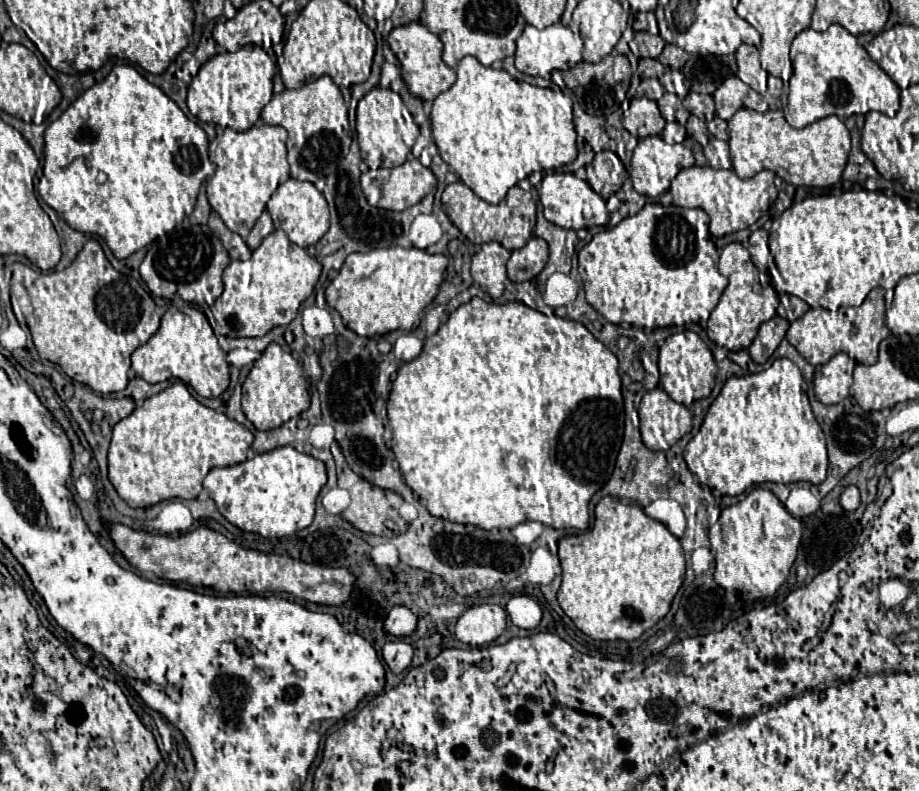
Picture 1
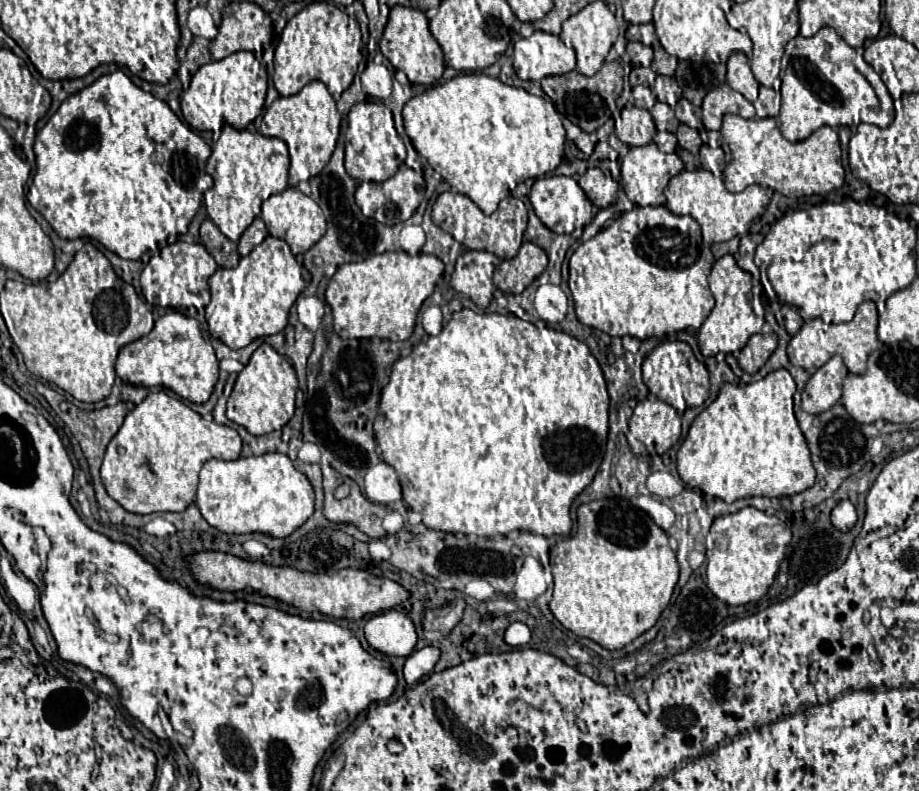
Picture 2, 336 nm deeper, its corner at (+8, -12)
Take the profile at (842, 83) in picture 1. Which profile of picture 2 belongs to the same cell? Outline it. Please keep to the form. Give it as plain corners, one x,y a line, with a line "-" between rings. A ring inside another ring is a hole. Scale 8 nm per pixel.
823,27
813,37
793,37
787,47
785,55
781,59
781,113
779,113
779,129
785,139
789,141
801,141
807,139
813,131
817,131
823,125
829,127
843,127
843,125
859,125
859,123
873,123
877,127
887,127
893,117
893,99
881,81
881,77
873,71
871,65
865,63
865,59
849,47
835,29

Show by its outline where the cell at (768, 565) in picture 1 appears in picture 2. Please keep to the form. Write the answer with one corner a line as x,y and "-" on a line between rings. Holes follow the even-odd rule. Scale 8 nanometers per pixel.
755,507
717,517
705,539
707,587
727,605
745,605
759,601
779,571
785,547
791,541
791,529
775,515
767,515

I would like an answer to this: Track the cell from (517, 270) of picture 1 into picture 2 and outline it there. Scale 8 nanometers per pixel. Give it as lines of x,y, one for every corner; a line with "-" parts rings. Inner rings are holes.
525,241
513,259
505,259
493,275
493,283
503,293
523,293
547,269
547,255
539,245

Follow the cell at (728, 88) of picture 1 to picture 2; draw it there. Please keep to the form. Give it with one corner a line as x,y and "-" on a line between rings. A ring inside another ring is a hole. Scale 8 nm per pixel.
721,83
707,93
701,109
703,109
705,129
713,129
713,131
721,129
721,119
727,113
741,115
743,119
755,117
753,103
749,103
741,93
735,93
727,83

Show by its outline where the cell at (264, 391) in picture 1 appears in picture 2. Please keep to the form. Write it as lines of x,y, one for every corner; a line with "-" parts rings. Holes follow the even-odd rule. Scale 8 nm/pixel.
263,343
251,355
249,363
235,381
235,387
227,399
227,417
233,423
243,425
251,435
267,435
287,425
287,421
293,417
295,391
297,391
295,369
269,343

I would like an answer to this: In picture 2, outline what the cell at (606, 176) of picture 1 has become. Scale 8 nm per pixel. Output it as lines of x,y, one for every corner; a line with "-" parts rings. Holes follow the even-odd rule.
587,169
579,179
577,183
581,185
581,189
587,193
587,197
591,199
593,205
605,209
609,205
613,205
617,201
617,181
613,181
609,177
609,173
605,173
603,169

